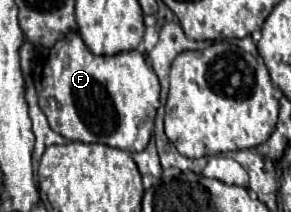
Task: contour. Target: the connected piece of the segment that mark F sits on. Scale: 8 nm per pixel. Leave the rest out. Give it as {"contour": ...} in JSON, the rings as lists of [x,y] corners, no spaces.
{"contour":[[[71,30],[49,48],[36,89],[51,130],[67,140],[99,142],[119,150],[141,152],[151,138],[161,88],[153,68],[139,50],[97,56],[85,46],[81,34]]]}

